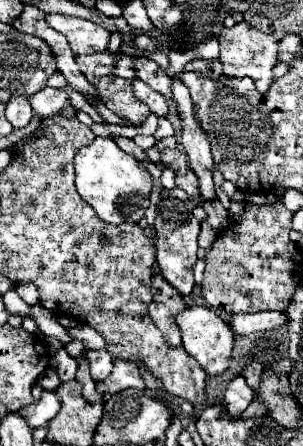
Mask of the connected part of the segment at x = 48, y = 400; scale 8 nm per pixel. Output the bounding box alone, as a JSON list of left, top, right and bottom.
[18,390,60,428]

